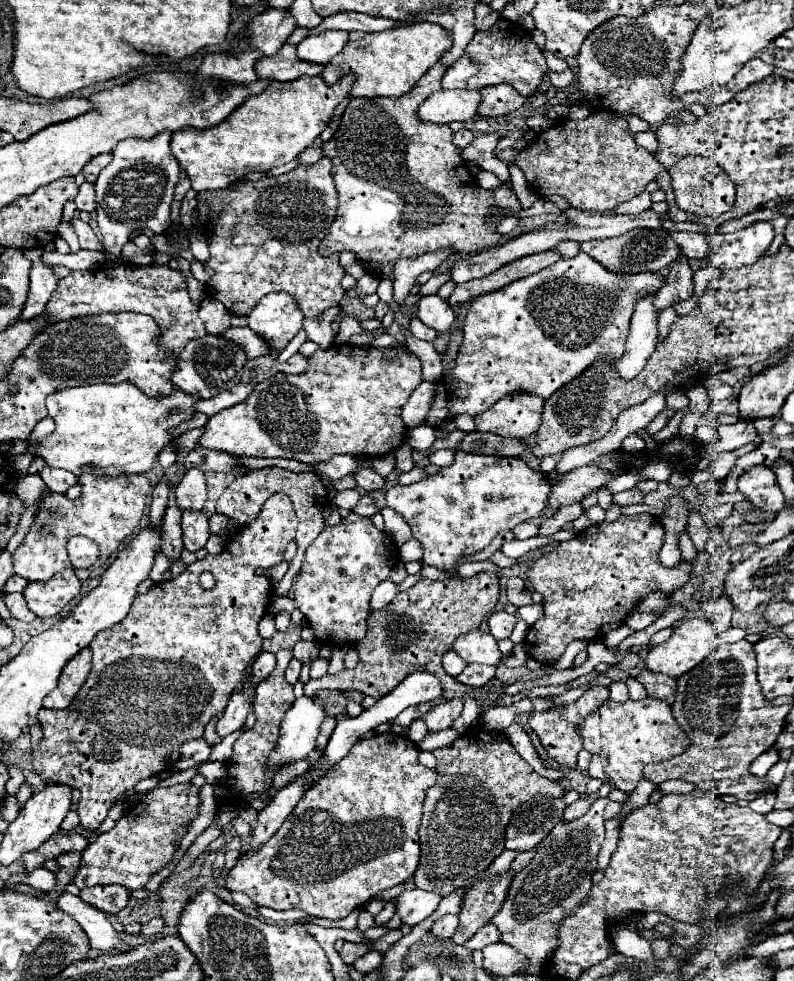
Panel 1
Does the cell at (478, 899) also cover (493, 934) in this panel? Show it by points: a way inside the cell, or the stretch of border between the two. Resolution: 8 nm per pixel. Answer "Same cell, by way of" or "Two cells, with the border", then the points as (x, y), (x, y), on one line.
Two cells, with the border (462, 944), (471, 939), (479, 929), (482, 929), (487, 923), (491, 922)

